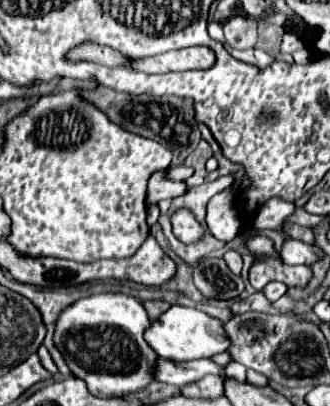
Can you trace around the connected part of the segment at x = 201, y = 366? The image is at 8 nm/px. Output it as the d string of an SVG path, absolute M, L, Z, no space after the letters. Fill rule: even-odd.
M157 359L157 367L155 367L157 381L179 385L179 387L187 383L195 383L197 379L203 379L205 375L223 377L223 367L211 359L197 359L187 363L171 363L167 359Z

